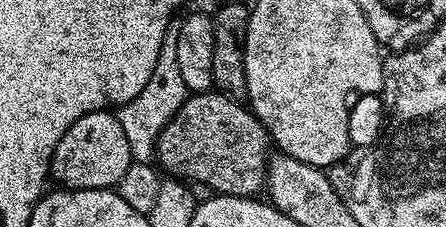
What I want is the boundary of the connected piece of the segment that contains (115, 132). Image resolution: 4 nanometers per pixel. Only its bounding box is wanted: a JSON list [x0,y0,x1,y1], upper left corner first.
[49,110,132,191]

